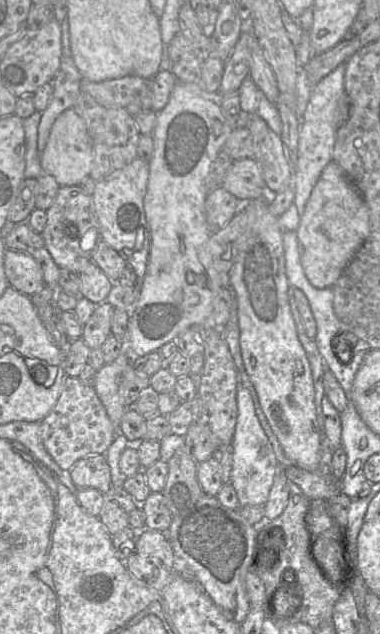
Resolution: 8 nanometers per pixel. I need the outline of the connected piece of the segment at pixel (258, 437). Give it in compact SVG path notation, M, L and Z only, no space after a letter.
M238 384L237 388L237 408L235 433L231 443L233 465L230 483L237 493L241 507L264 505L268 499L275 475L281 467L256 415L251 393L242 384Z

